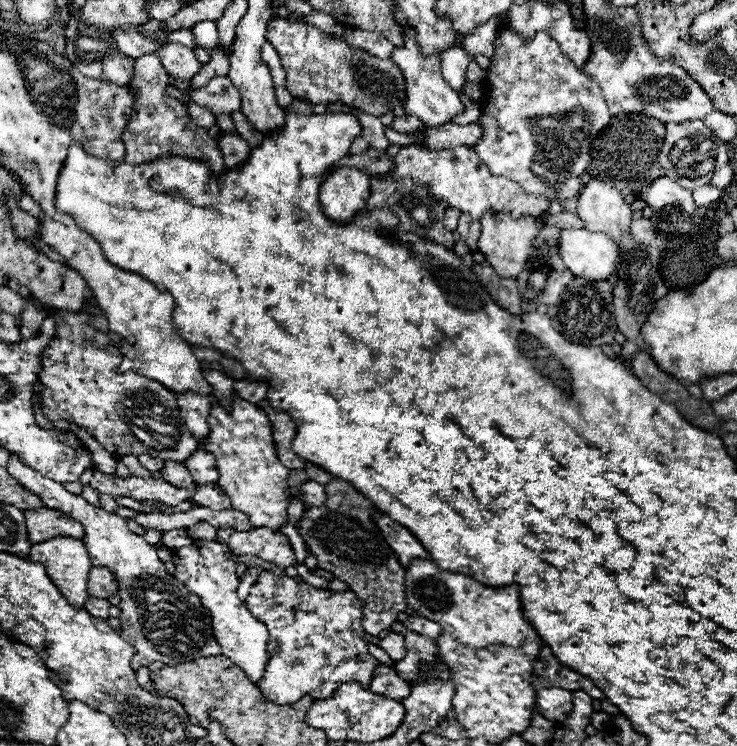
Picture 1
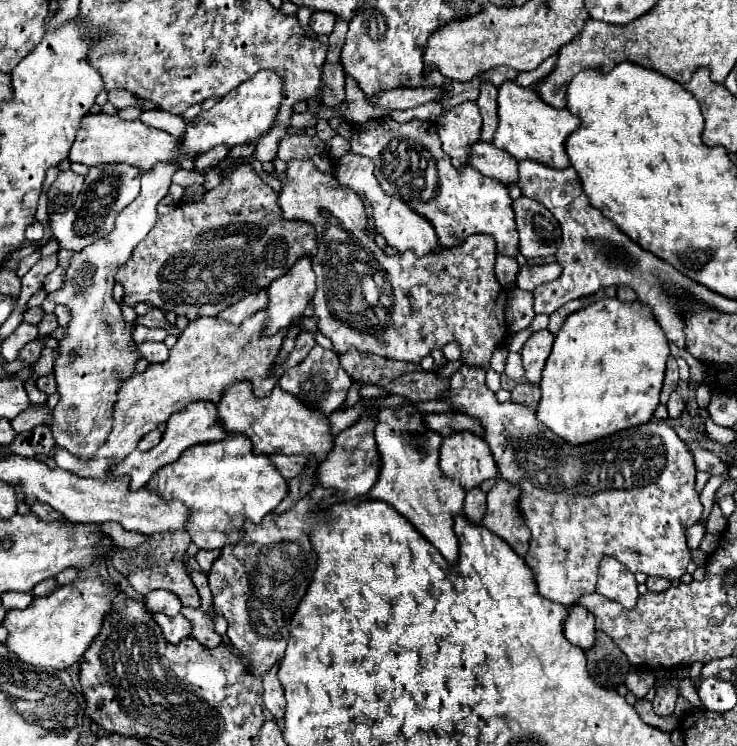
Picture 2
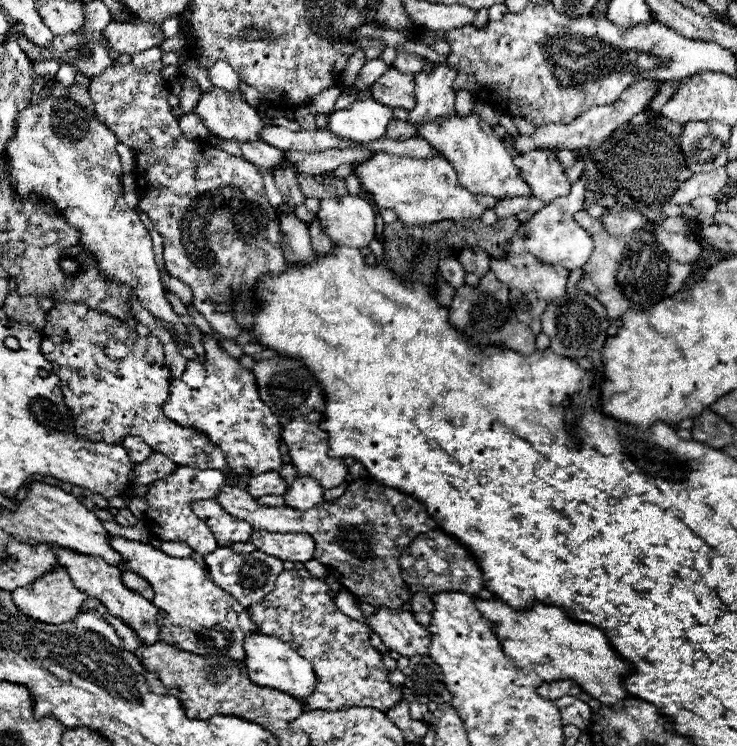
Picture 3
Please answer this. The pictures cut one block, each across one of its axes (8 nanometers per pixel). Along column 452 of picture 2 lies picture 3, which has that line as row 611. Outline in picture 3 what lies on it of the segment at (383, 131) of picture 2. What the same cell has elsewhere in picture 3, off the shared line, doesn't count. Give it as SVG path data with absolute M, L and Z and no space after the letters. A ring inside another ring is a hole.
M112 536L110 544L116 548L116 552L120 552L120 556L124 556L124 560L128 560L128 568L132 572L144 576L144 580L152 584L156 592L152 604L156 604L160 610L166 610L168 616L160 620L160 640L168 640L178 648L200 656L218 654L232 660L246 658L242 646L244 636L248 632L256 632L256 624L252 624L246 608L240 602L236 602L212 582L208 570L204 570L192 558L174 558L150 544L130 542L118 536Z

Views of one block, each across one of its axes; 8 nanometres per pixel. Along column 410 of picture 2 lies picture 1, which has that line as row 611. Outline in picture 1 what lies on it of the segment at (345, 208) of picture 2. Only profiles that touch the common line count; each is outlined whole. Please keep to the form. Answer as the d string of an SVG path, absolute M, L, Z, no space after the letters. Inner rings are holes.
M264 570L254 584L250 596L246 598L250 612L260 618L268 630L268 652L270 660L258 688L262 696L278 706L290 706L300 700L300 696L308 694L316 698L330 698L344 682L360 682L362 688L368 688L372 682L372 674L378 666L378 660L368 652L368 644L364 640L362 628L362 600L354 592L334 592L334 590L320 590L306 582L298 582L294 578L278 578L272 572Z

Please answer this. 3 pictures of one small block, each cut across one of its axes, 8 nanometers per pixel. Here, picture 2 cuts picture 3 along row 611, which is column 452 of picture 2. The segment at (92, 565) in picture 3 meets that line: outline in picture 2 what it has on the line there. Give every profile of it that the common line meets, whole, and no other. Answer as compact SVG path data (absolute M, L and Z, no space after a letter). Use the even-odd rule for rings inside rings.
M462 102L460 106L446 110L436 120L442 150L452 158L456 166L468 162L470 146L480 140L480 112L476 102Z

